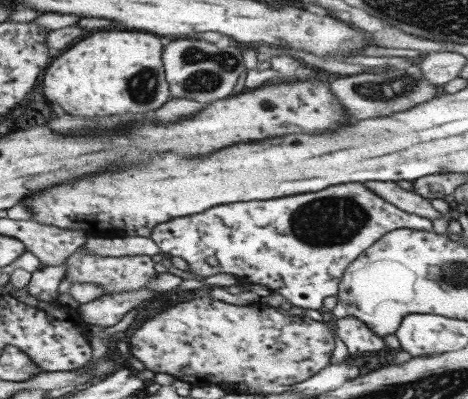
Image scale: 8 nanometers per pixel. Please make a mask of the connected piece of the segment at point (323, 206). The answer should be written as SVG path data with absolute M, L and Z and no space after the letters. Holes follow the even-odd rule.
M345 183L335 185L332 187L324 188L317 192L306 192L291 196L283 196L283 198L273 198L269 200L248 200L238 203L218 204L216 207L208 208L205 212L191 216L179 216L179 218L173 218L167 220L167 222L161 222L157 224L157 228L153 228L150 237L155 241L155 245L161 250L161 253L169 257L179 257L185 260L189 267L189 272L197 276L203 276L203 278L216 275L218 273L231 274L238 278L239 281L245 281L250 284L261 284L270 291L279 293L283 298L287 299L292 307L299 307L303 309L311 310L324 310L323 301L328 296L337 296L339 291L339 281L343 277L343 272L349 267L351 262L354 262L365 250L373 247L373 244L377 240L381 239L388 232L398 228L411 228L415 230L433 230L433 222L431 219L423 216L419 216L415 213L405 212L397 206L383 200L381 196L377 196L375 192L371 192L364 183ZM209 258L215 258L217 260L217 266L213 267L209 264Z

